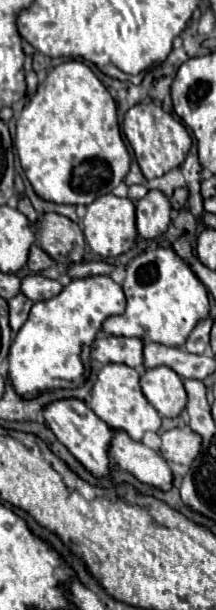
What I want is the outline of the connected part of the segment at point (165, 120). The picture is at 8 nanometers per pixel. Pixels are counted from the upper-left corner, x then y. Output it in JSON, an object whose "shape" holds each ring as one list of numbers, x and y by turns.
{"shape":[[140,102,140,104,132,106,126,112,126,116,124,116,124,134,130,142,130,146,134,148,134,156,136,156,136,162,140,164,142,174,148,180,164,176,172,168,178,168,186,160,186,154,192,146,190,134,186,132,184,124,174,120,172,114,164,112,154,102,146,102,146,104]]}

